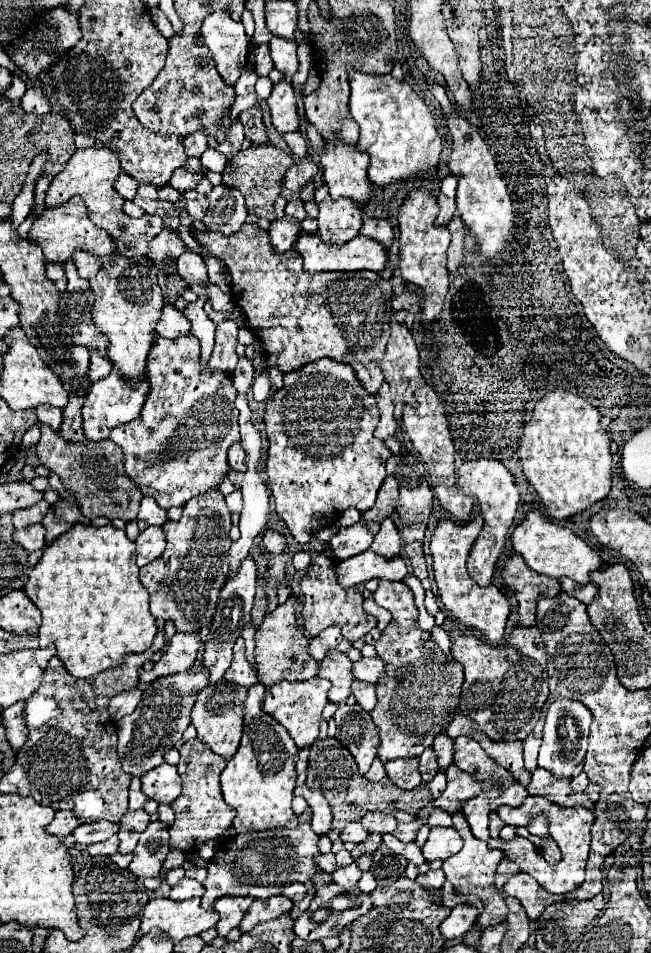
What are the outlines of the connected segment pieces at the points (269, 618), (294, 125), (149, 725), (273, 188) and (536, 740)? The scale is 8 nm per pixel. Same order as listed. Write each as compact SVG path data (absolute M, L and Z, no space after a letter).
M289 596L289 600L285 604L277 606L273 612L265 614L261 626L255 632L257 676L265 688L271 688L273 684L279 684L283 680L289 680L289 682L309 680L319 674L319 662L315 662L309 654L309 638L297 626L295 612L297 612L297 600L295 600L295 596Z
M281 80L279 84L273 86L273 92L271 92L267 104L271 108L271 122L277 132L299 130L301 118L297 112L295 88L287 80Z
M203 666L197 672L189 668L185 672L153 680L149 688L143 690L141 702L135 708L135 712L117 722L117 736L119 736L117 754L127 774L143 776L151 768L163 764L163 754L171 750L177 740L181 740L181 734L189 726L189 712L199 692L209 684L207 676L209 672Z
M259 144L259 146L251 146L247 150L237 152L225 166L223 170L223 184L237 188L247 204L247 210L251 214L257 216L267 216L269 220L275 220L275 210L273 210L273 202L281 192L281 184L283 184L283 176L287 172L287 168L293 164L293 156L287 154L285 150L279 150L271 144Z
M543 718L533 728L533 732L527 736L527 740L523 740L527 772L533 772L537 768L537 752L539 752L539 746L541 746L541 734L543 734Z

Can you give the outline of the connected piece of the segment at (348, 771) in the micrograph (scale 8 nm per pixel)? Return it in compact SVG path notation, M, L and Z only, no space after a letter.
M317 738L311 744L311 756L309 756L309 770L307 770L307 786L311 790L319 790L331 810L333 810L333 822L331 822L331 830L341 832L343 828L339 828L339 820L345 822L361 822L361 818L369 812L391 812L391 810L403 810L409 814L417 814L419 808L423 808L429 800L431 794L421 786L413 788L413 790L403 790L397 788L395 784L391 784L387 780L387 776L381 782L369 782L365 776L361 776L361 772L357 770L357 764L351 756L351 752L347 748L343 748L339 744L339 740L335 738Z

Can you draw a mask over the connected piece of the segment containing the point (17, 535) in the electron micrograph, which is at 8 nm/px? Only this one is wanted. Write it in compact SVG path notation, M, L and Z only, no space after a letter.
M41 524L35 526L27 526L23 530L15 530L13 532L13 540L25 548L25 552L35 552L41 550L45 546L45 532Z

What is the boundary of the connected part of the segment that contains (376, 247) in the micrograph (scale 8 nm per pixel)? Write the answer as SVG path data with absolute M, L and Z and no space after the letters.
M301 232L293 248L303 256L303 268L307 268L309 272L319 272L319 270L373 270L373 272L381 272L387 262L387 250L379 242L365 238L365 236L355 236L355 240L349 240L343 246L333 246L333 244L325 244L317 234Z

